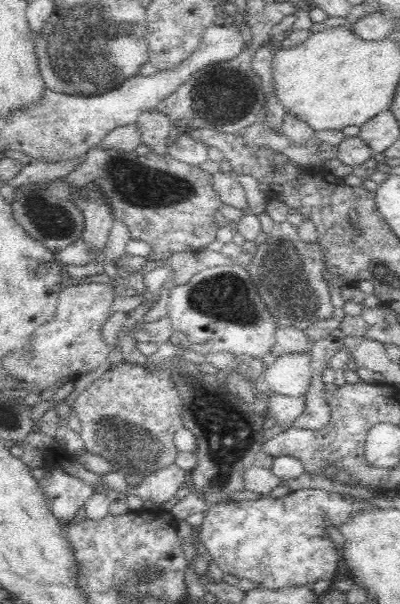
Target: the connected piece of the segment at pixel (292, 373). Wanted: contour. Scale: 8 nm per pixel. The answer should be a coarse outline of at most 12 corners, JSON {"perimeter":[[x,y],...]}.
{"perimeter":[[309,354],[270,360],[263,373],[269,394],[305,396]]}

